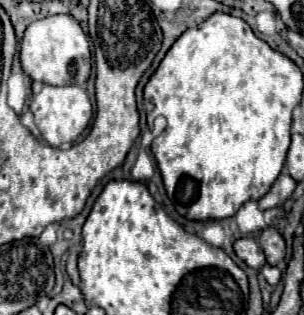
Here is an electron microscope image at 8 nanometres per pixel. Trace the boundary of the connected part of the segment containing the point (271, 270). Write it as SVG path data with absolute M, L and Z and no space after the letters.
M265 264L261 268L261 273L266 278L267 282L271 286L276 286L280 282L281 278L281 271L276 266L269 266L269 264Z

